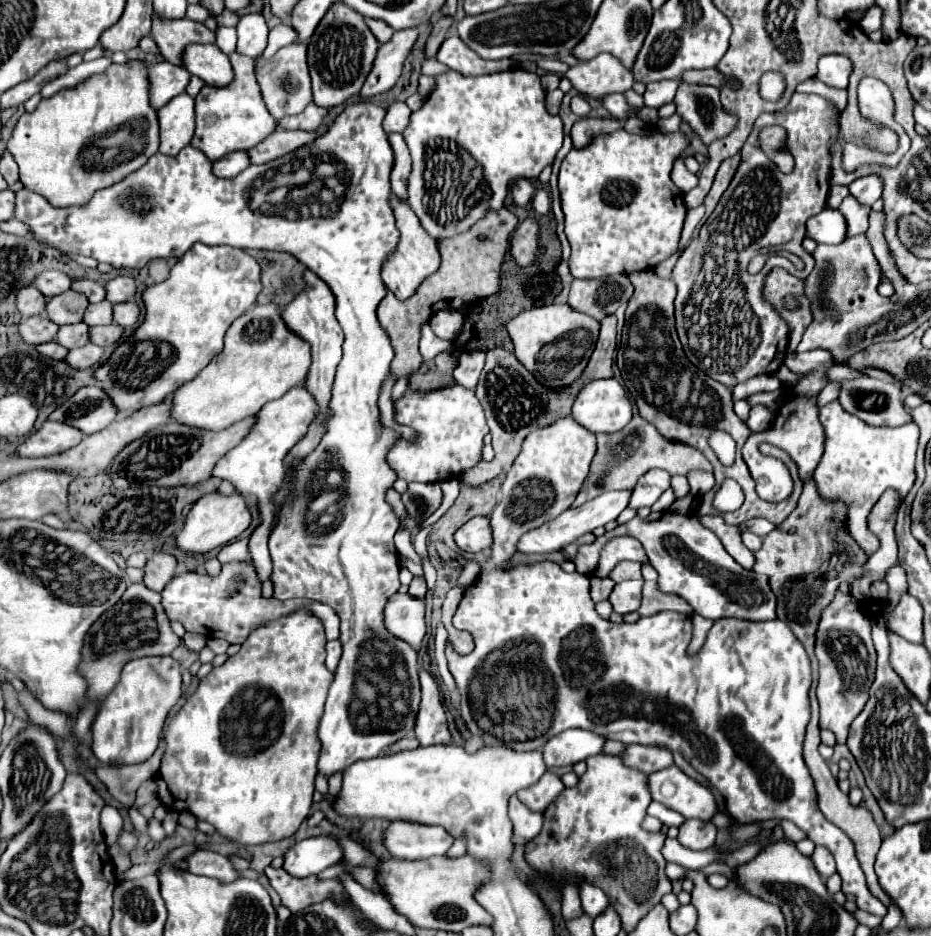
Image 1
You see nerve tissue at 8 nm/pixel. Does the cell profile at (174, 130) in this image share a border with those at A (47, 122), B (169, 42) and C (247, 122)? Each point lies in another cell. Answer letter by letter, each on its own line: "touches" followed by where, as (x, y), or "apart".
A: touches (158, 130)
B: apart
C: touches (194, 120)

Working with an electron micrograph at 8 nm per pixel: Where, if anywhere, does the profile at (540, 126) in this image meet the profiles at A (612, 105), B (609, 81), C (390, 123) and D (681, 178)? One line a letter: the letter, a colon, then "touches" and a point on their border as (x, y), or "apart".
A: apart
B: apart
C: touches (408, 123)
D: apart

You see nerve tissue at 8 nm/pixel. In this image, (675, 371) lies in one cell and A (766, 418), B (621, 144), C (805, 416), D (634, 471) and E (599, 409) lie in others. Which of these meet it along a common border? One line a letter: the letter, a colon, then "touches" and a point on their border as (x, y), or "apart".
A: touches (749, 428)
B: touches (641, 270)
C: touches (788, 454)
D: touches (677, 441)
E: touches (627, 392)

